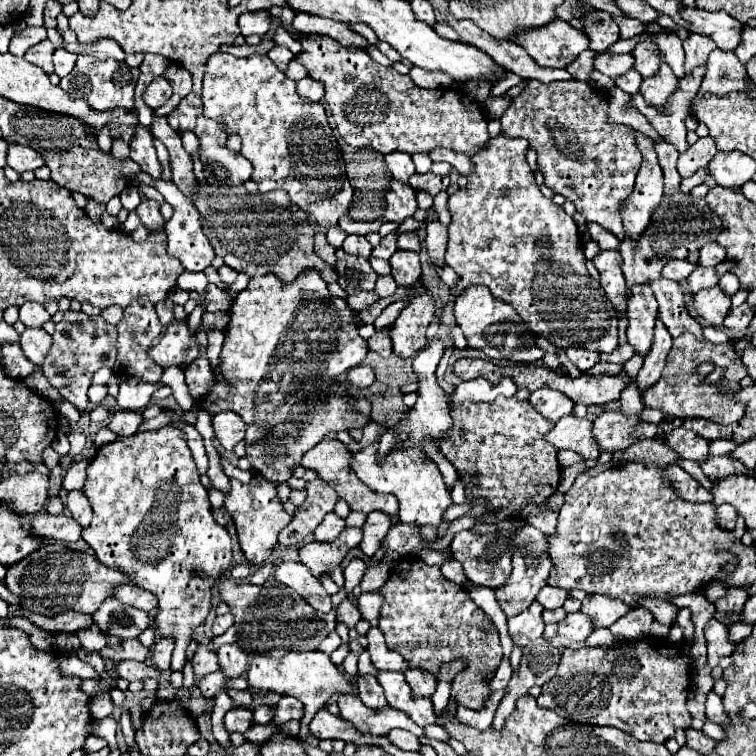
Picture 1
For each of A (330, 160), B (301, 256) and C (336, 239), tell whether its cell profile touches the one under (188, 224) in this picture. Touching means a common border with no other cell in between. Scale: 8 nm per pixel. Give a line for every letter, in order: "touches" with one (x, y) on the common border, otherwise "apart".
A: apart
B: touches (203, 231)
C: apart

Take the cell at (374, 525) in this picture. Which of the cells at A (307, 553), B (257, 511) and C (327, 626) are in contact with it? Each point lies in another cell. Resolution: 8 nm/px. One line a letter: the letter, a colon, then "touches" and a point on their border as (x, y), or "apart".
A: touches (362, 537)
B: apart
C: apart

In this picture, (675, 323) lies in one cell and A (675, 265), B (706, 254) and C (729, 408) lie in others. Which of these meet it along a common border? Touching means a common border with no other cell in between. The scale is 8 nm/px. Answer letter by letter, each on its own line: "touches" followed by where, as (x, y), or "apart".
A: touches (669, 278)
B: apart
C: touches (691, 334)

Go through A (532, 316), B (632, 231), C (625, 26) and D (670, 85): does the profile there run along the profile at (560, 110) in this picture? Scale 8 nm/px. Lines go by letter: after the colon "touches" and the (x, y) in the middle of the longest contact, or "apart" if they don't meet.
A: touches (517, 137)
B: touches (633, 185)
C: apart
D: apart

